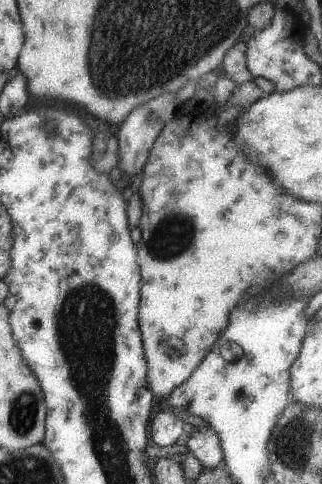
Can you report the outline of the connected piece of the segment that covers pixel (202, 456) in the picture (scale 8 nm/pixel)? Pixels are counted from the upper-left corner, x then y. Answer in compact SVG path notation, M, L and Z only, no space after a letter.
M209 426L195 428L185 445L204 468L215 468L223 458L219 438Z

